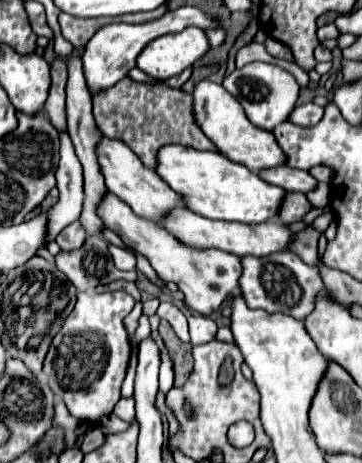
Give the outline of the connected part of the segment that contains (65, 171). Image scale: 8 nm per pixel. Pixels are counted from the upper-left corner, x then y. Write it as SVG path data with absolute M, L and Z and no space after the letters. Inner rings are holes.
M59 131L61 139L61 161L57 167L57 189L59 201L47 211L49 215L49 239L53 241L63 227L79 219L83 205L83 175L81 163L71 147L71 137L67 131Z

